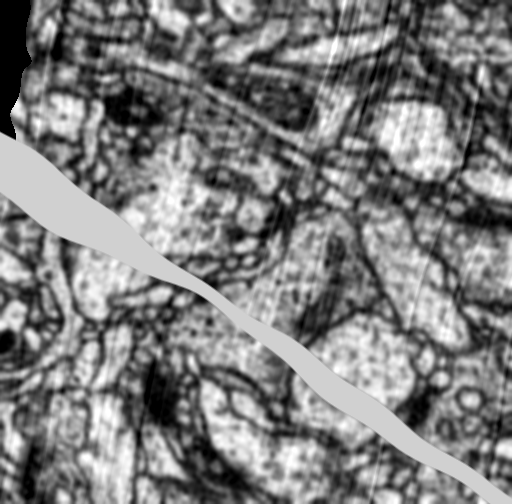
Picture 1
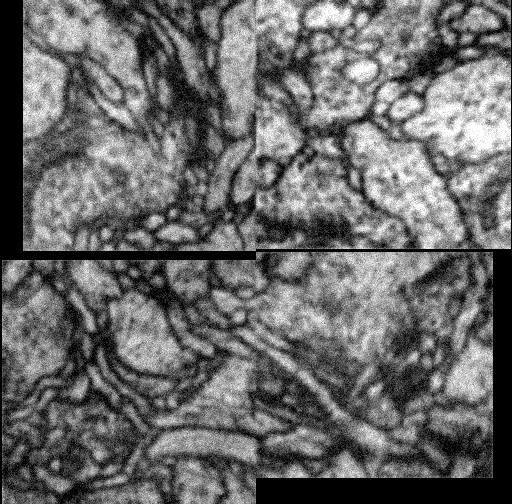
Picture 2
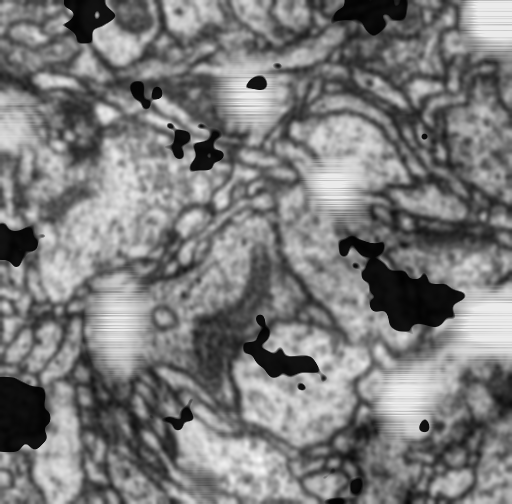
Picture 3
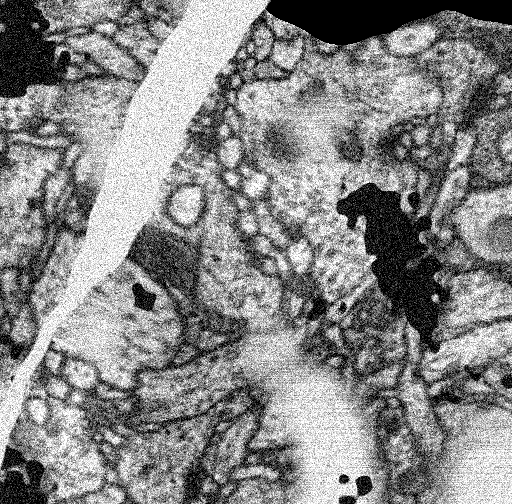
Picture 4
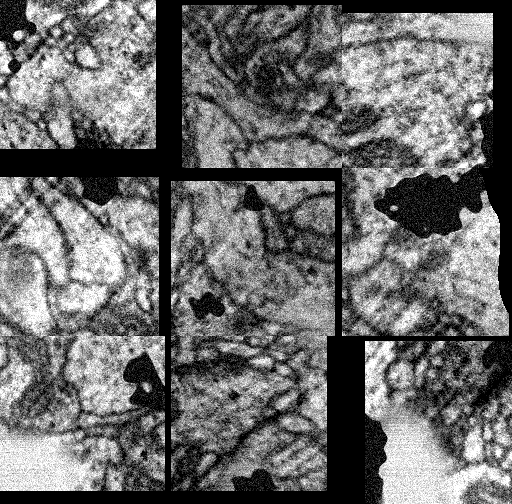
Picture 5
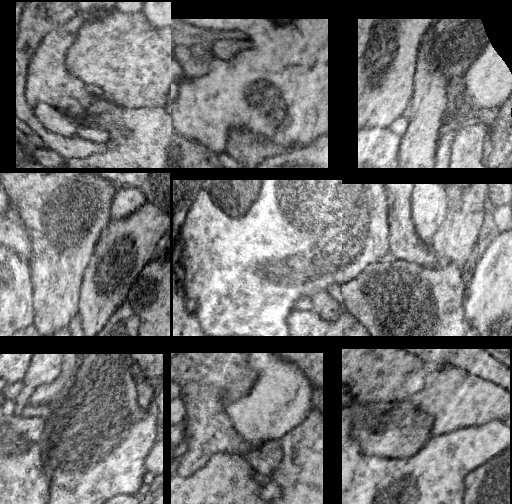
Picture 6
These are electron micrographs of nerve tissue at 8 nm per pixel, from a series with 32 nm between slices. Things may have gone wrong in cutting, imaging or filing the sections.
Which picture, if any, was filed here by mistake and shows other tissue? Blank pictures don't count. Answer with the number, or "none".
6

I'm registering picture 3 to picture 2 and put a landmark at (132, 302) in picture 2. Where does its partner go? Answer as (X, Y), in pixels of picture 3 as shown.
(372, 182)

